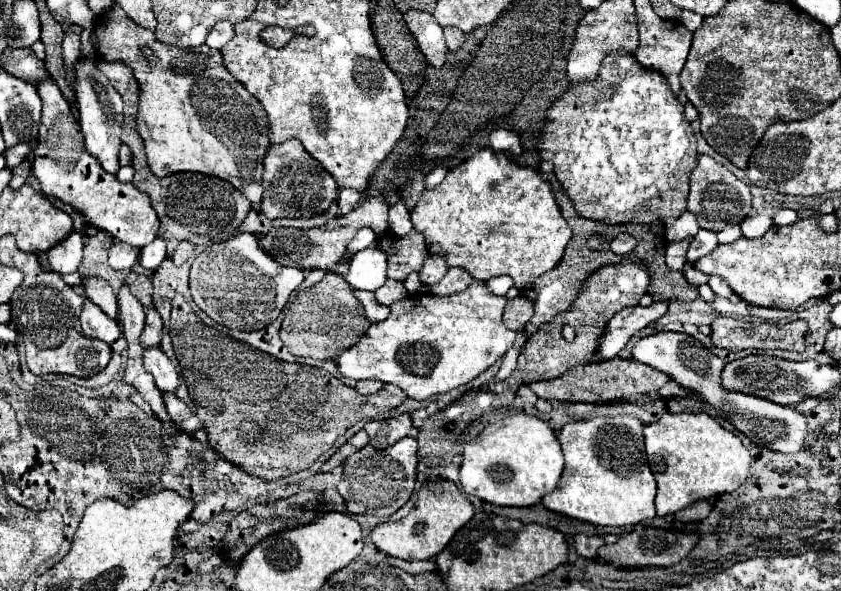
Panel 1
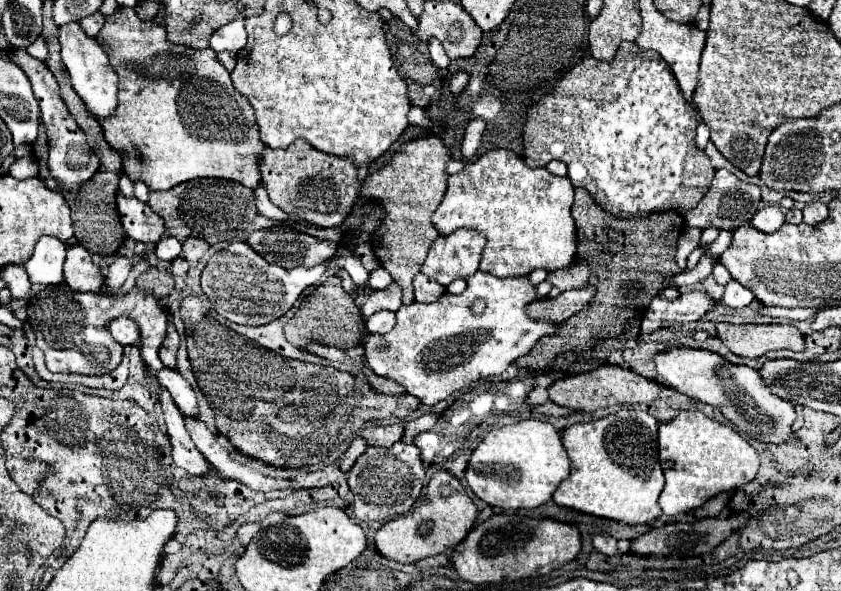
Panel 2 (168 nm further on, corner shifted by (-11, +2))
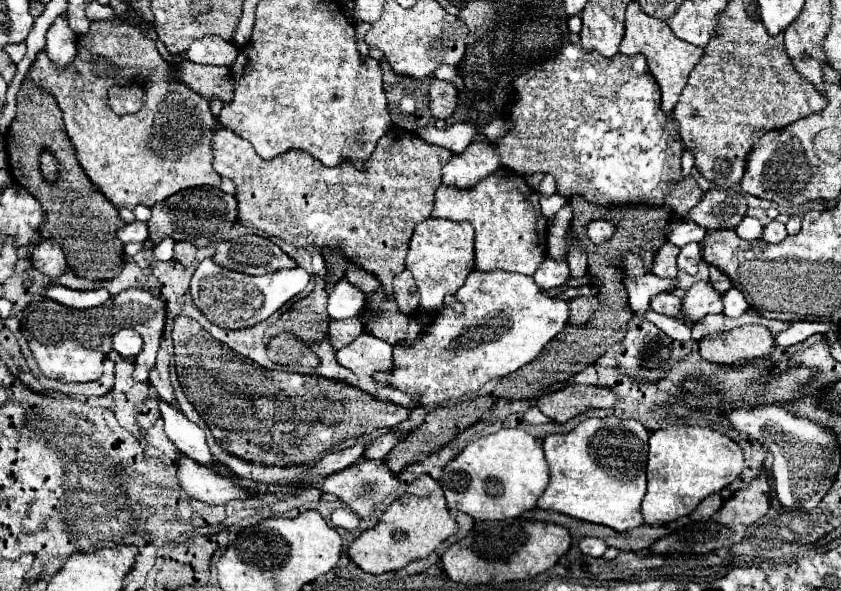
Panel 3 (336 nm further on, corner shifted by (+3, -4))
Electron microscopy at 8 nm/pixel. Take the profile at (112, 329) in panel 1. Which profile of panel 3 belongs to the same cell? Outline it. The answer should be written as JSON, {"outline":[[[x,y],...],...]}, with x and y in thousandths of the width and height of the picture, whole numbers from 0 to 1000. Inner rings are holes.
{"outline":[[[145,555],[133,569],[133,589],[147,606],[159,606],[169,592],[169,572],[159,558]]]}

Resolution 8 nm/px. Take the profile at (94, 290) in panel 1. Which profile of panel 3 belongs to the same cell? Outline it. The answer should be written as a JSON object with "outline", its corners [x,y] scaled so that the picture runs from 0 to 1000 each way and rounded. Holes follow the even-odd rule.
{"outline":[[[52,406],[43,413],[43,423],[38,430],[38,450],[55,464],[59,474],[69,474],[78,460],[81,443],[71,416],[67,416],[67,409]]]}

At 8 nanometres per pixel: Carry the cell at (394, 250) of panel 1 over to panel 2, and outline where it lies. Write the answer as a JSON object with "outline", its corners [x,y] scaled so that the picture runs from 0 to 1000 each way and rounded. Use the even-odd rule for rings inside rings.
{"outline":[[[504,230],[488,237],[468,261],[466,274],[449,291],[438,294],[430,308],[426,305],[426,284],[419,271],[392,264],[364,237],[352,237],[338,254],[314,250],[307,271],[312,311],[319,321],[321,338],[342,362],[354,362],[366,376],[383,386],[400,386],[419,359],[419,352],[430,342],[445,342],[457,352],[457,369],[447,389],[447,406],[442,420],[452,447],[464,460],[468,477],[478,487],[478,514],[492,511],[490,470],[499,460],[509,420],[521,403],[521,389],[514,379],[514,362],[530,325],[530,277],[535,257],[528,240],[518,230]]]}

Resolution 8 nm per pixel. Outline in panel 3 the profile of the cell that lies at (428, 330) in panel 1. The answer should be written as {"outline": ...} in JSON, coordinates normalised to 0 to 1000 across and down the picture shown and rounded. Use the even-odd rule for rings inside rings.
{"outline":[[[564,457],[564,460],[556,464],[552,484],[542,494],[542,508],[552,514],[552,531],[542,531],[535,518],[526,518],[526,521],[518,528],[518,535],[511,541],[511,548],[504,555],[504,562],[499,562],[492,579],[488,579],[488,582],[476,579],[476,582],[468,585],[468,616],[466,616],[466,626],[464,626],[464,629],[442,633],[442,640],[445,640],[447,646],[452,646],[452,650],[459,650],[459,653],[473,657],[476,663],[488,667],[490,673],[497,677],[497,687],[521,687],[523,680],[528,680],[528,677],[533,677],[533,673],[545,673],[545,670],[549,670],[549,667],[554,667],[554,663],[566,663],[566,660],[571,660],[580,643],[585,643],[585,640],[597,640],[597,636],[602,636],[602,633],[606,633],[606,629],[621,623],[623,616],[633,613],[633,609],[647,592],[647,585],[649,585],[649,582],[673,552],[673,545],[675,545],[675,514],[673,514],[673,508],[661,508],[661,504],[649,501],[649,497],[635,481],[635,470],[633,470],[633,467],[611,464],[611,460],[597,460],[597,457],[568,460],[568,457]]]}

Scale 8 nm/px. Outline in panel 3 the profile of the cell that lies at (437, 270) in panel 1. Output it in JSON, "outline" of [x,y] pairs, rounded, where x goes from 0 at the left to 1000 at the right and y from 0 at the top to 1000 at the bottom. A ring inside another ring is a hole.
{"outline":[[[509,369],[499,376],[488,406],[488,426],[483,437],[483,453],[490,460],[497,494],[499,525],[514,528],[526,518],[530,497],[540,497],[552,470],[564,457],[564,389],[554,376]]]}

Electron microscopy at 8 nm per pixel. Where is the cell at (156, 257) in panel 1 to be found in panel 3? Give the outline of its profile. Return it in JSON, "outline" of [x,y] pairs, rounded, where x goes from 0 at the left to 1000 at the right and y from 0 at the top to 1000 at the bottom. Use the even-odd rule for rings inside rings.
{"outline":[[[195,403],[188,416],[183,416],[183,437],[185,440],[205,440],[207,430],[207,406],[205,403]]]}

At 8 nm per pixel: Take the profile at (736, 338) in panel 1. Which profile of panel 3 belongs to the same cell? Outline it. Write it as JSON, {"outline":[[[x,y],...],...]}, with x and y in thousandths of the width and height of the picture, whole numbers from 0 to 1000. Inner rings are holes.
{"outline":[[[885,548],[854,572],[835,572],[830,579],[832,602],[849,616],[878,616],[885,609],[911,606],[920,589],[918,562],[906,548]]]}

